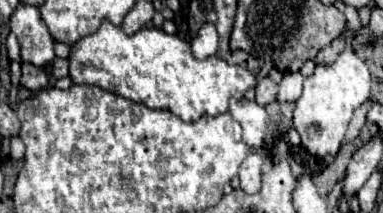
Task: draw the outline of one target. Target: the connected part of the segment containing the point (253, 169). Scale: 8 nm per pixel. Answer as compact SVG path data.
M249 154L241 168L239 168L239 180L241 180L241 190L247 194L255 194L261 188L261 166L263 166L263 156L261 154Z

